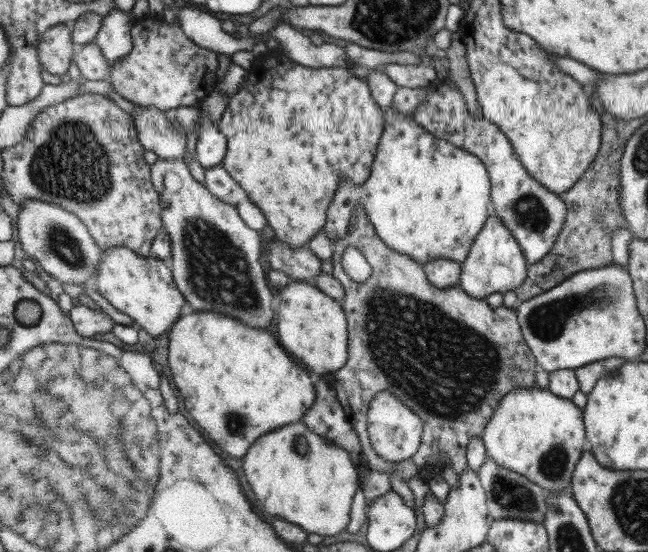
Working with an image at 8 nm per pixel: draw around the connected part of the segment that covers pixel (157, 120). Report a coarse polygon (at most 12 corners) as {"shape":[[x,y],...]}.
{"shape":[[137,106],[137,138],[161,159],[184,158],[186,137],[159,107]]}

